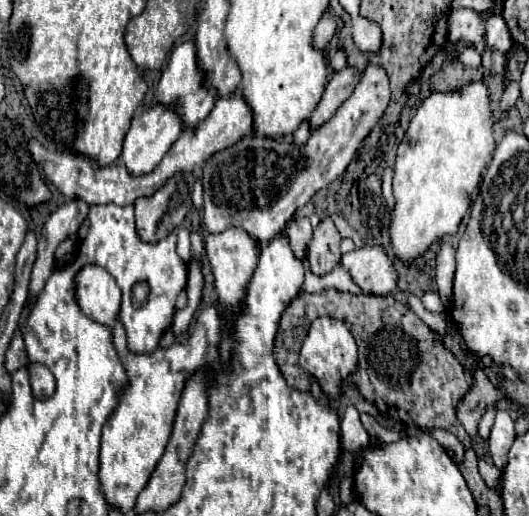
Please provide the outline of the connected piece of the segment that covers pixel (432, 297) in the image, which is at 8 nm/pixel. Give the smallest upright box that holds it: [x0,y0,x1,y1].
[422,291,444,313]

